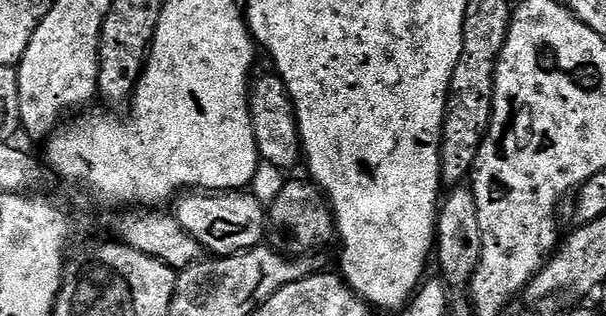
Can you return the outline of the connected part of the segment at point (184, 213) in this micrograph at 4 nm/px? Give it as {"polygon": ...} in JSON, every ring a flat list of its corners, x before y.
{"polygon":[[243,189,222,193,187,193,174,204,176,207,173,208,173,214,185,233,194,237,204,252,215,257,235,255,239,251,249,250,250,247,260,246,267,234,267,212,264,204,259,204,257,196,247,194,251,193]]}

